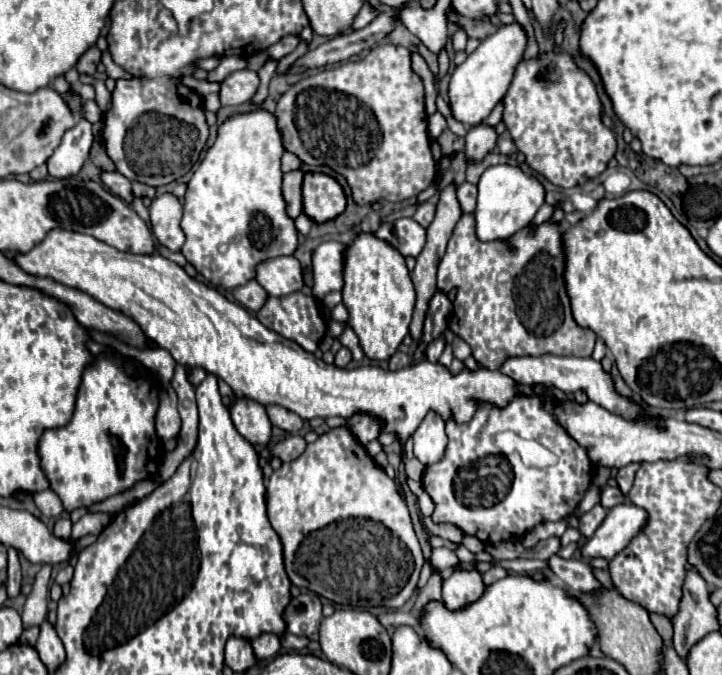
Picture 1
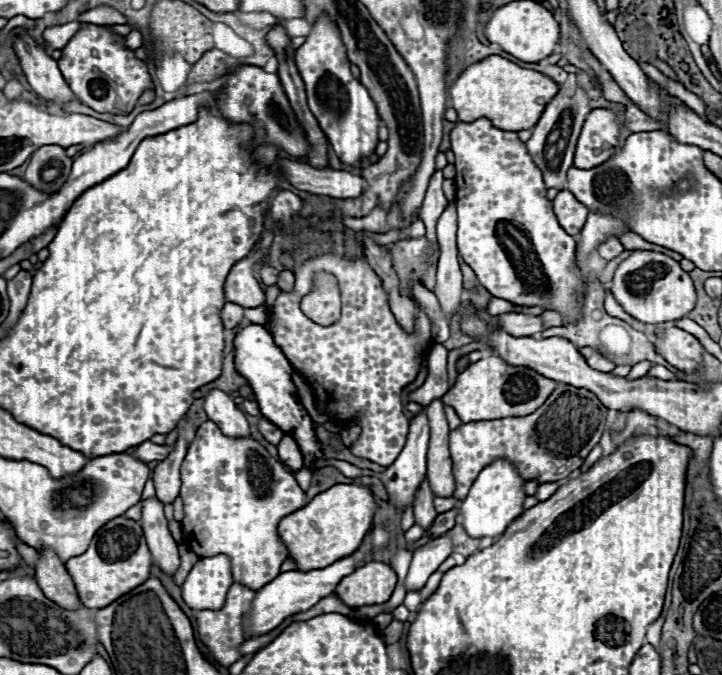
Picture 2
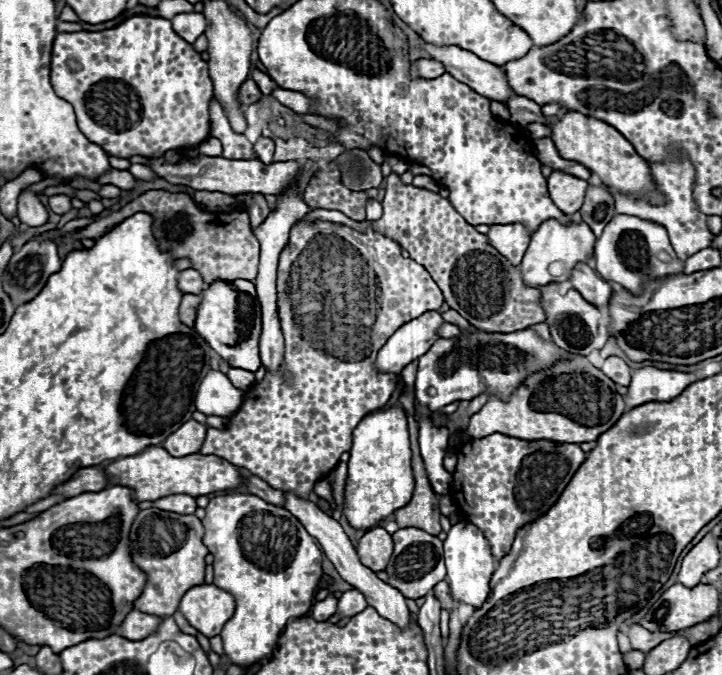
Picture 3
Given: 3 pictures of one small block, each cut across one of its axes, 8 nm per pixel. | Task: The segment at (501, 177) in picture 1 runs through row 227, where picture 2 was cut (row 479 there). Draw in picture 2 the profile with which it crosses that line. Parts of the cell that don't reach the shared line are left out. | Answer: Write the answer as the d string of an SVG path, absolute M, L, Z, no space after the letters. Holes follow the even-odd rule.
M498 458L488 464L478 478L474 480L468 496L460 502L460 510L464 512L464 528L472 538L498 536L502 534L512 520L516 520L524 512L524 484L526 480L518 474L516 466L510 460Z

